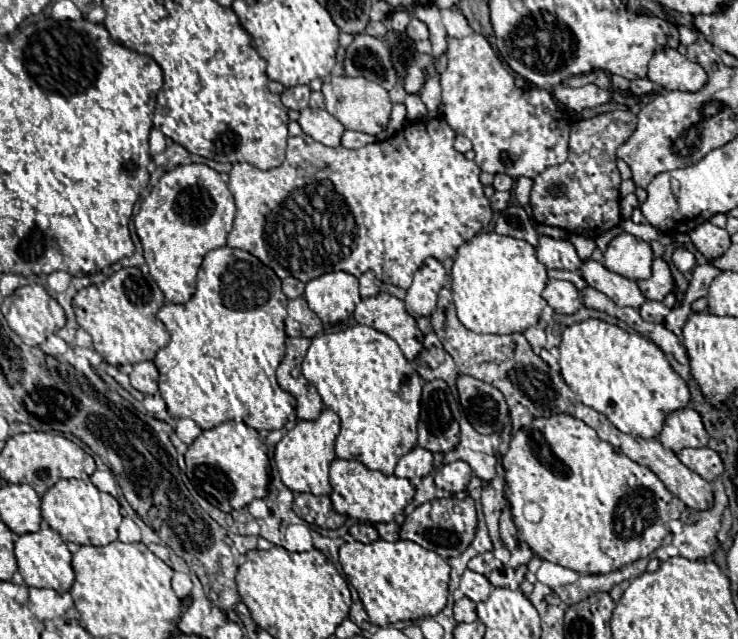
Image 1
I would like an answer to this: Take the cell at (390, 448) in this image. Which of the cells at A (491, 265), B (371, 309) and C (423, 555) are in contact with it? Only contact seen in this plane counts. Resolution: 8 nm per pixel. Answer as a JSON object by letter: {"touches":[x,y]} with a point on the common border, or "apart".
{"A":"apart","B":{"touches":[389,336]},"C":"apart"}

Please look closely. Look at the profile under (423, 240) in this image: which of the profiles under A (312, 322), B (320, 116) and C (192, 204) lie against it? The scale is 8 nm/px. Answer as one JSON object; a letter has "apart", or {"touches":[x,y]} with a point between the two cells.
{"A":"apart","B":{"touches":[320,142]},"C":{"touches":[235,209]}}

